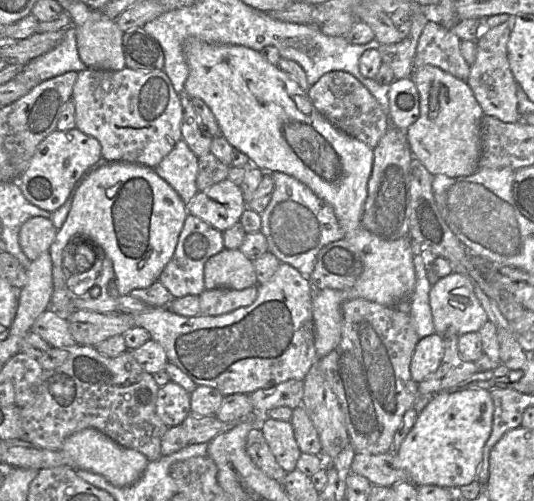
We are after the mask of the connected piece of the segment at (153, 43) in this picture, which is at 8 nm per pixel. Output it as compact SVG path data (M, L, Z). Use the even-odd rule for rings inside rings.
M142 27L125 31L122 45L126 67L142 71L163 70L163 50L158 41Z

